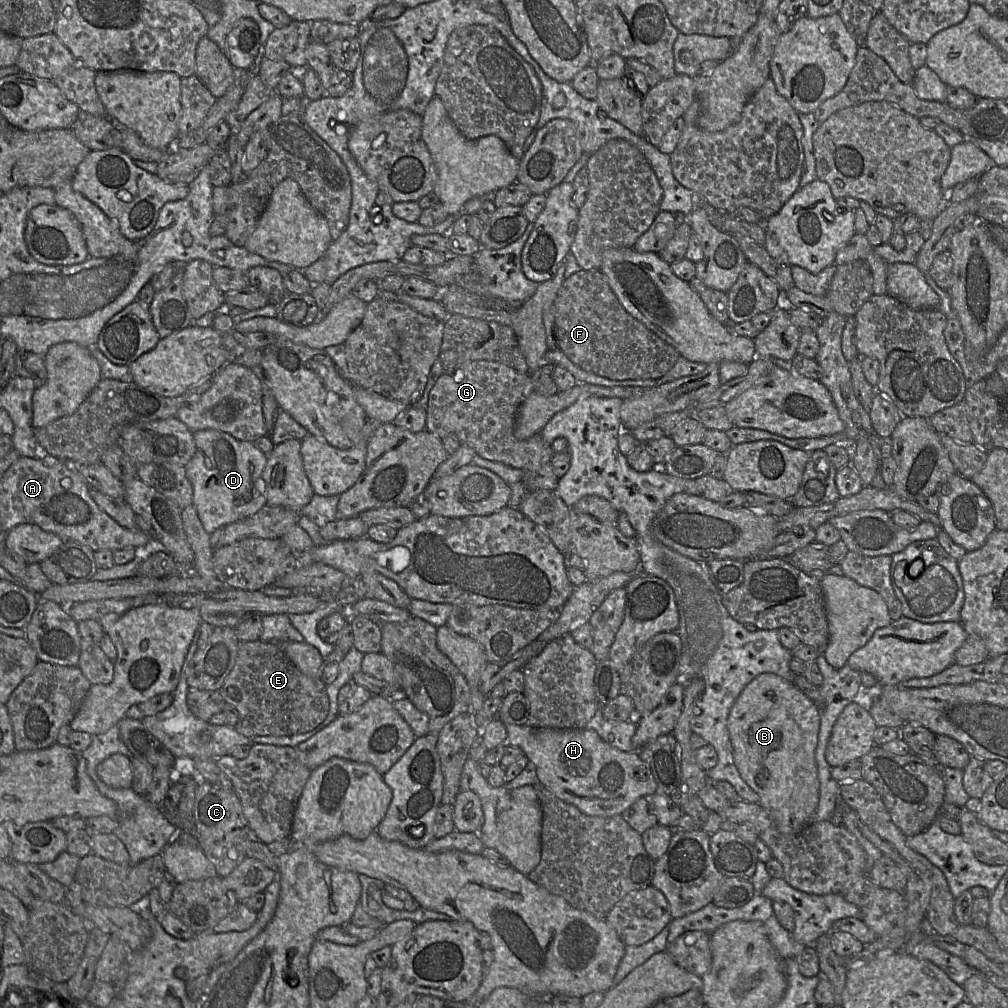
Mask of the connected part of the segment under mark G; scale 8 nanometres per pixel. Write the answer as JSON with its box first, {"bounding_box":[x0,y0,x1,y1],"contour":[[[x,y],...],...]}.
{"bounding_box":[425,360,554,490],"contour":[[[491,360],[465,362],[451,374],[444,372],[437,378],[428,395],[425,430],[441,439],[449,434],[455,434],[461,444],[467,444],[473,448],[478,456],[521,469],[525,473],[522,482],[527,490],[535,490],[535,476],[543,465],[550,463],[554,451],[551,445],[543,440],[541,433],[537,433],[526,440],[518,440],[514,436],[518,409],[533,391],[534,386],[531,377],[506,364]]]}

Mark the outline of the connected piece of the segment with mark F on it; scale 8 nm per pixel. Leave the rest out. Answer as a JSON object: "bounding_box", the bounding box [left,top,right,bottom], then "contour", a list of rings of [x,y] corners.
{"bounding_box":[553,270,681,380],"contour":[[[580,270],[567,277],[553,304],[558,348],[577,366],[613,380],[656,379],[681,357],[670,344],[631,316],[600,270]]]}

